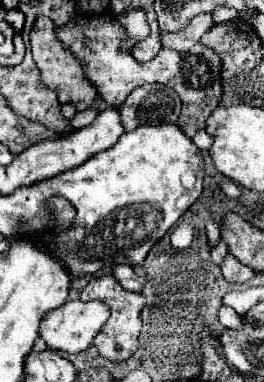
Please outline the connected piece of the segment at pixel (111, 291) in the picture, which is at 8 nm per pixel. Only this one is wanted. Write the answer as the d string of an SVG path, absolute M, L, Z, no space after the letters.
M102 275L102 277L94 277L80 293L82 301L102 301L110 307L110 319L106 321L106 325L102 327L102 331L94 337L94 347L98 351L98 355L106 361L112 363L122 363L128 357L132 357L138 349L138 335L142 331L142 319L140 319L140 311L144 307L144 295L142 293L134 293L134 291L126 291L122 289L122 285L112 277L112 275Z

